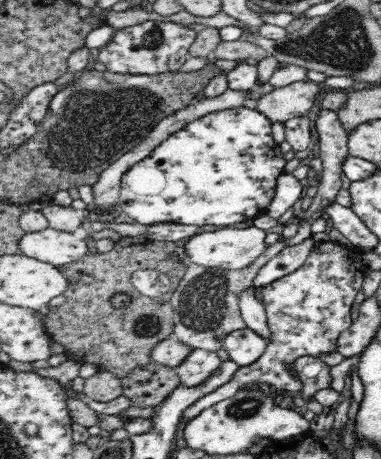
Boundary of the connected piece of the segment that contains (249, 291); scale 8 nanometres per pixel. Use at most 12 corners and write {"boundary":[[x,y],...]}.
{"boundary":[[243,287],[237,295],[247,328],[271,340],[266,308],[257,287]]}

